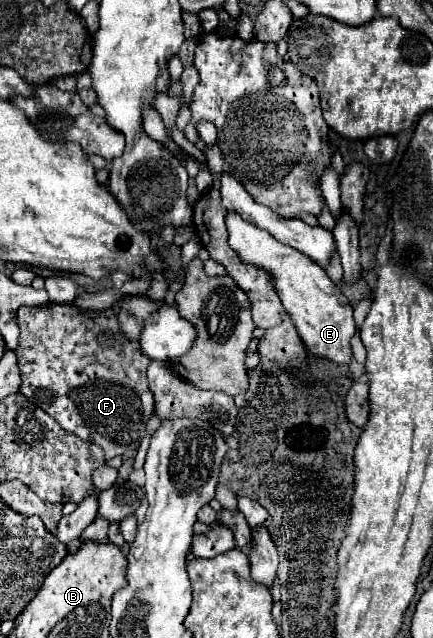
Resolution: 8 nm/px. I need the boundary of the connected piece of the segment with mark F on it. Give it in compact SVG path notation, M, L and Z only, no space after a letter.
M47 303L47 305L43 305L43 307L21 307L21 309L17 311L17 321L19 321L19 329L21 329L19 347L17 347L17 365L19 365L19 371L21 371L21 379L23 379L19 391L21 391L29 401L33 401L33 403L37 401L37 405L39 405L43 411L47 411L55 421L59 421L59 425L61 425L65 431L75 433L77 437L87 439L87 441L93 441L93 443L97 443L99 447L103 447L107 461L113 459L115 455L123 455L125 451L139 447L141 439L145 437L145 425L147 425L149 417L151 417L153 411L155 411L155 407L153 407L155 401L153 401L153 395L151 395L149 385L147 385L147 365L149 365L149 359L147 359L145 355L141 355L139 343L133 341L133 339L129 339L129 337L121 331L119 319L117 319L119 311L121 311L119 305L113 305L113 307L105 309L105 311L81 311L81 309L75 307L73 303L71 303L71 305Z

